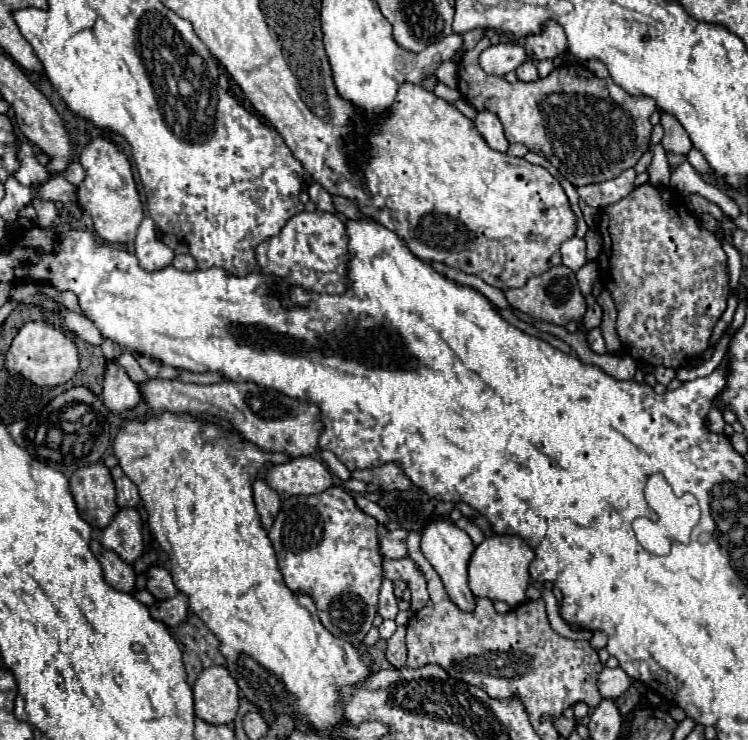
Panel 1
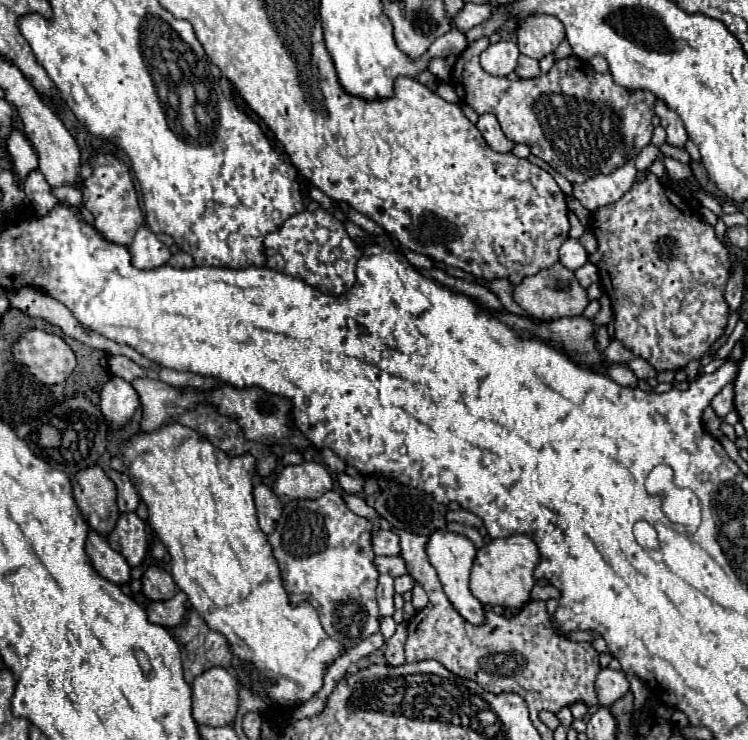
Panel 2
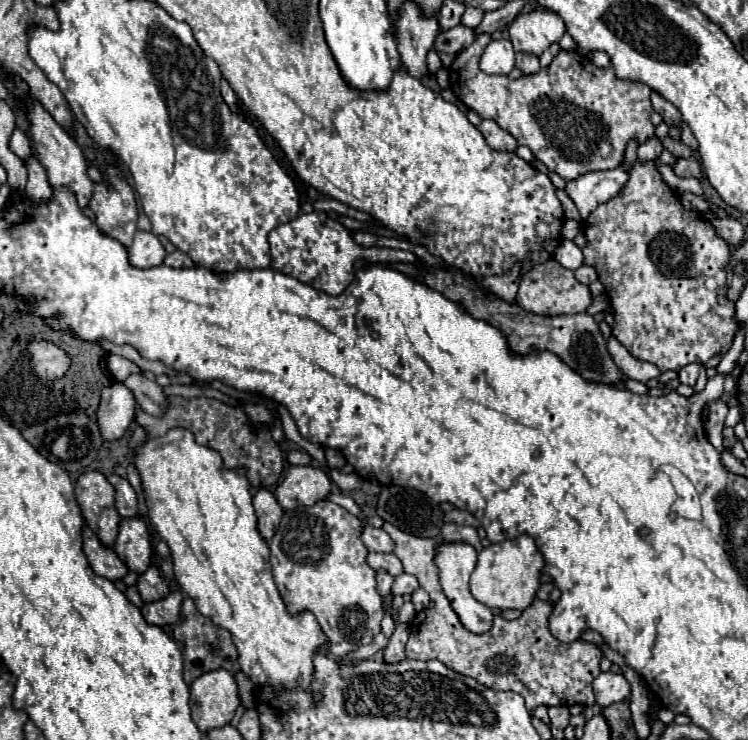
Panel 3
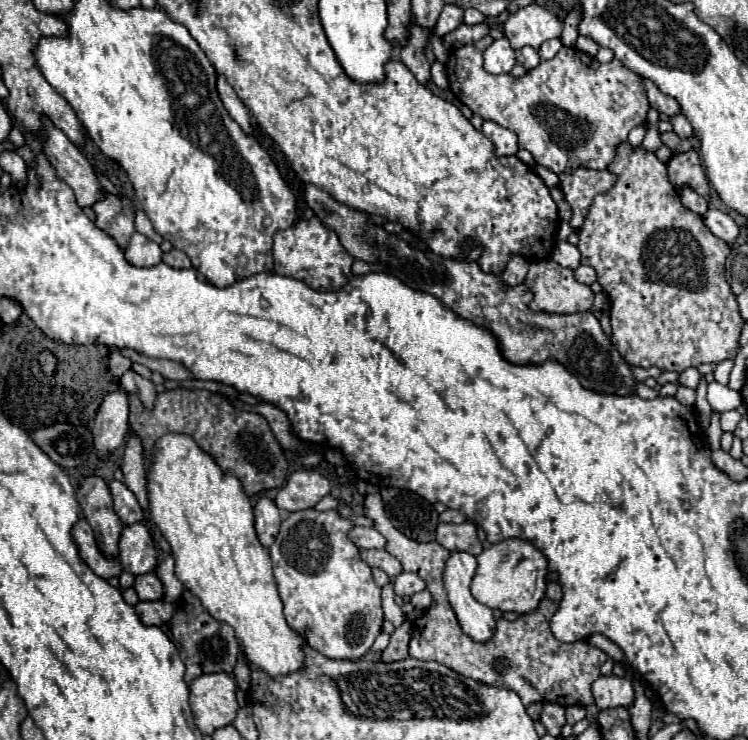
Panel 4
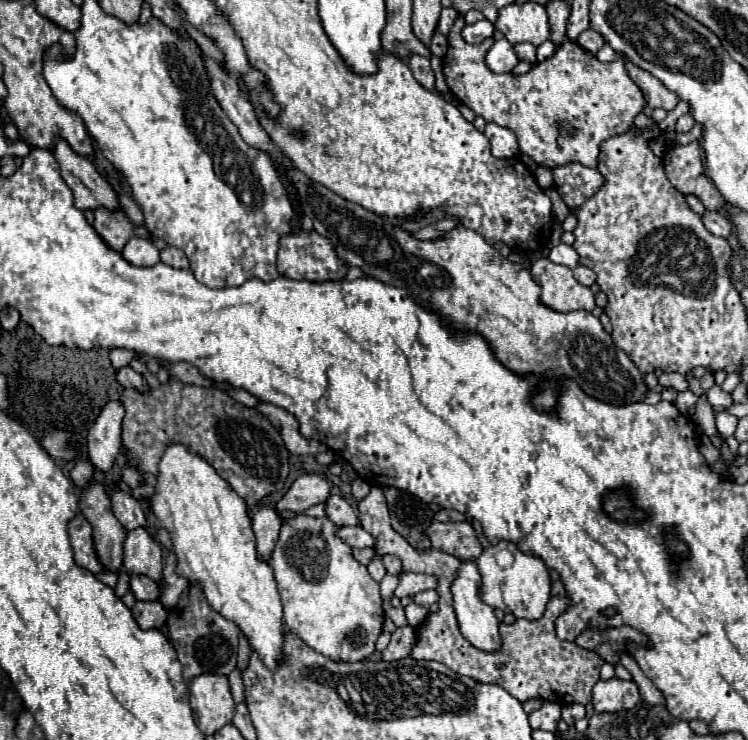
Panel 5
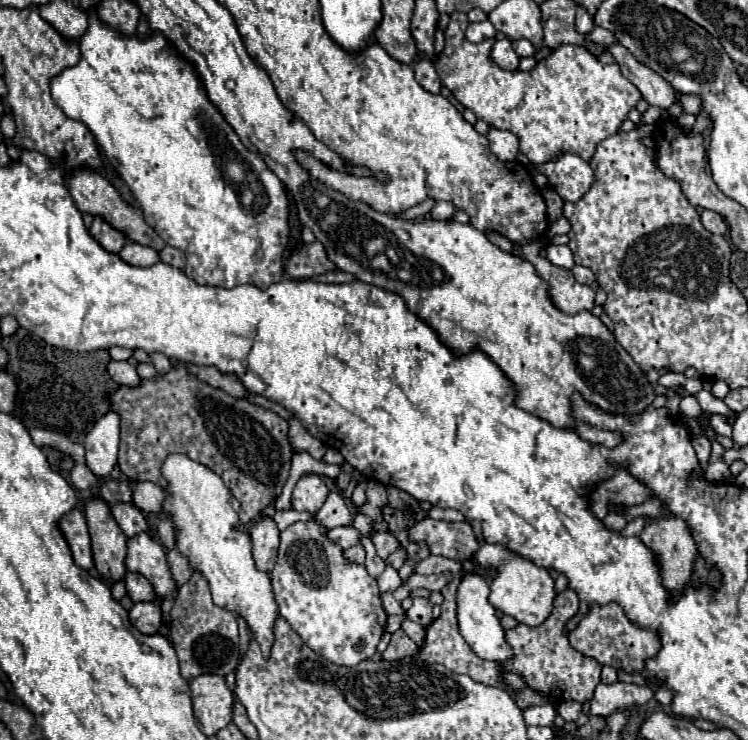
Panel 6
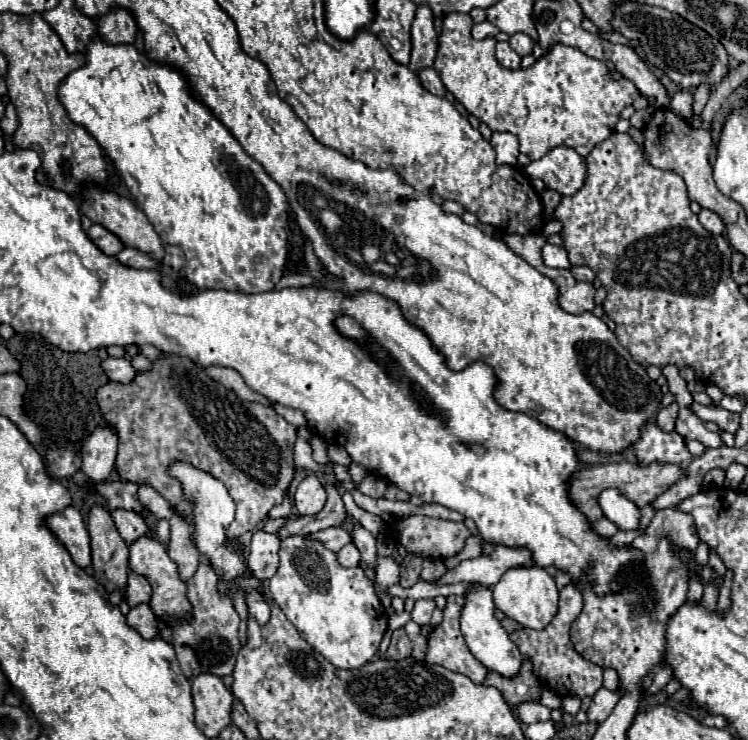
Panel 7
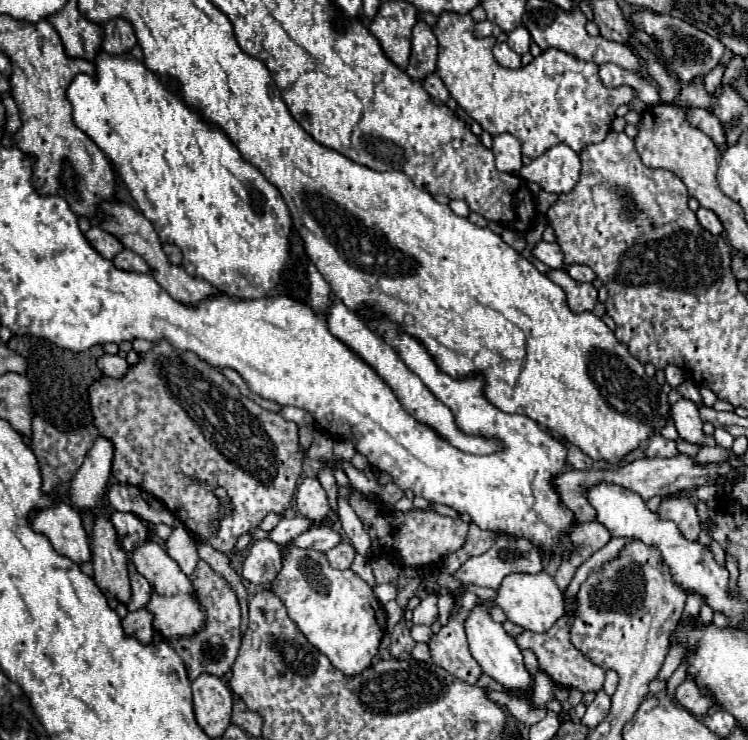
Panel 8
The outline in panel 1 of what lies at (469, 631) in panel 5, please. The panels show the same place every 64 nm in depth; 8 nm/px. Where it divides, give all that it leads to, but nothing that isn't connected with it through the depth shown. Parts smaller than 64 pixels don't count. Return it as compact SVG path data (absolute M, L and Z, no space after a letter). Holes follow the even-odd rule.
M438 520L438 522L430 522L430 526L426 526L424 534L422 534L422 554L426 556L426 560L434 566L434 570L438 572L438 576L442 578L442 584L450 596L450 600L464 612L474 612L476 608L476 598L468 588L468 562L474 554L474 544L470 540L470 536L456 528L452 522L448 520Z

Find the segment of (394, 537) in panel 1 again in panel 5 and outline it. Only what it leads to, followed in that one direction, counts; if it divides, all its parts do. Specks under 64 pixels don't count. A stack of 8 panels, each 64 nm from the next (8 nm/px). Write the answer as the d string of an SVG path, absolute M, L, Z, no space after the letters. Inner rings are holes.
M342 526L340 530L336 530L336 536L352 548L374 548L374 538L360 526Z

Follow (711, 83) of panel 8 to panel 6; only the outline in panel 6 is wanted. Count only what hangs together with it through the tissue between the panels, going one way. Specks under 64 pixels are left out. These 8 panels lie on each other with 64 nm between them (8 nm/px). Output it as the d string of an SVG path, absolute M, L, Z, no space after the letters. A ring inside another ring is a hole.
M681 95L679 100L682 102L684 112L695 116L700 113L701 98L698 95Z

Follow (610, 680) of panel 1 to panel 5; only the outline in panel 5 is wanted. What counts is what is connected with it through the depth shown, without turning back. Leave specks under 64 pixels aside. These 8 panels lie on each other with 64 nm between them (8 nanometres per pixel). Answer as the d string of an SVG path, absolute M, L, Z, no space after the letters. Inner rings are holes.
M612 678L598 682L592 688L592 704L596 712L628 712L642 702L640 690L634 682Z

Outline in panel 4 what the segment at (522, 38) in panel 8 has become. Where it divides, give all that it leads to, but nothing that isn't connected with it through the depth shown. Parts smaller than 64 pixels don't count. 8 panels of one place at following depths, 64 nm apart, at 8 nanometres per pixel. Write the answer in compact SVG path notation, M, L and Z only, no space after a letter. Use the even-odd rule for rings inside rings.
M524 46L524 48L518 48L516 50L516 60L526 68L526 70L532 70L538 66L540 58L538 58L538 52L532 48L532 46Z

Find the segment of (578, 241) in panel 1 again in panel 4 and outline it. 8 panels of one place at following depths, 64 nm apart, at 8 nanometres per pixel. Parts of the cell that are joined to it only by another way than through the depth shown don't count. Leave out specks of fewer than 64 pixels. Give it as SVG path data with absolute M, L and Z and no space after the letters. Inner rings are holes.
M558 242L550 254L550 258L554 262L558 262L560 266L566 266L566 268L572 268L576 270L580 266L580 252L576 246L568 244L568 242Z

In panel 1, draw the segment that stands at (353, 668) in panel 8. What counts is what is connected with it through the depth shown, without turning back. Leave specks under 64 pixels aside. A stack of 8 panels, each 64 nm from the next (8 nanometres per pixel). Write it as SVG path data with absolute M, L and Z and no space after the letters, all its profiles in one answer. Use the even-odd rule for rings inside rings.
M330 486L326 492L316 496L292 496L282 502L282 508L274 520L268 538L276 550L278 566L284 574L286 586L294 594L308 594L316 606L322 626L334 634L358 646L362 638L372 628L372 622L378 614L378 590L382 582L382 556L378 552L378 522L360 512L354 504L354 498L338 486Z

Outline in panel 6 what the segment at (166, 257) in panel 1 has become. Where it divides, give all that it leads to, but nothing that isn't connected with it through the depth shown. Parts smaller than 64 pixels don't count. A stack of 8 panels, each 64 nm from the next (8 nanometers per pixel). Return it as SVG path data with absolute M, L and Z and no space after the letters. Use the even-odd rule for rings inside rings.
M126 242L126 246L122 248L118 256L132 266L154 266L160 262L160 256L156 250L148 246L140 246L136 242Z

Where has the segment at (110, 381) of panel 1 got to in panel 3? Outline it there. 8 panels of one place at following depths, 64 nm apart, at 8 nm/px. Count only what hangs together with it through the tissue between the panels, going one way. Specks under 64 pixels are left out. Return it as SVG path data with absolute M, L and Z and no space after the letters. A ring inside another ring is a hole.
M122 382L104 388L100 408L96 414L102 440L106 442L120 440L134 418L134 410L136 410L136 400Z

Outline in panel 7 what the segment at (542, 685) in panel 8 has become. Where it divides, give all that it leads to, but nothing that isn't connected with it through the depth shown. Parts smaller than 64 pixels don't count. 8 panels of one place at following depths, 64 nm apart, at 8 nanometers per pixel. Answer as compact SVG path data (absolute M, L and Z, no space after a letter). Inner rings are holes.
M542 686L542 692L540 692L540 700L538 700L538 702L544 704L544 706L548 706L550 710L552 710L552 708L560 708L560 704L562 704L560 696L556 696L556 692L550 690L548 686Z

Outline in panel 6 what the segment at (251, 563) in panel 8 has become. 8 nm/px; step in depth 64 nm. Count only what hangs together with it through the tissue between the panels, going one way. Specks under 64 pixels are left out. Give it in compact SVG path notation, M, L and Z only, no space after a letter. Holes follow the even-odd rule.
M262 518L248 530L252 538L252 556L256 568L262 572L272 572L280 544L280 530L276 528L272 518Z

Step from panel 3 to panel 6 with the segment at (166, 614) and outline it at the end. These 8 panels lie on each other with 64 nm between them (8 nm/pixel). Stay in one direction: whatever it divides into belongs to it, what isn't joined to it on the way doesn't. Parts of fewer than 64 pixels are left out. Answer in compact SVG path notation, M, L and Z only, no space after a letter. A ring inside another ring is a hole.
M138 602L130 610L130 622L134 628L138 628L142 634L150 636L156 634L162 624L162 612L158 602Z

